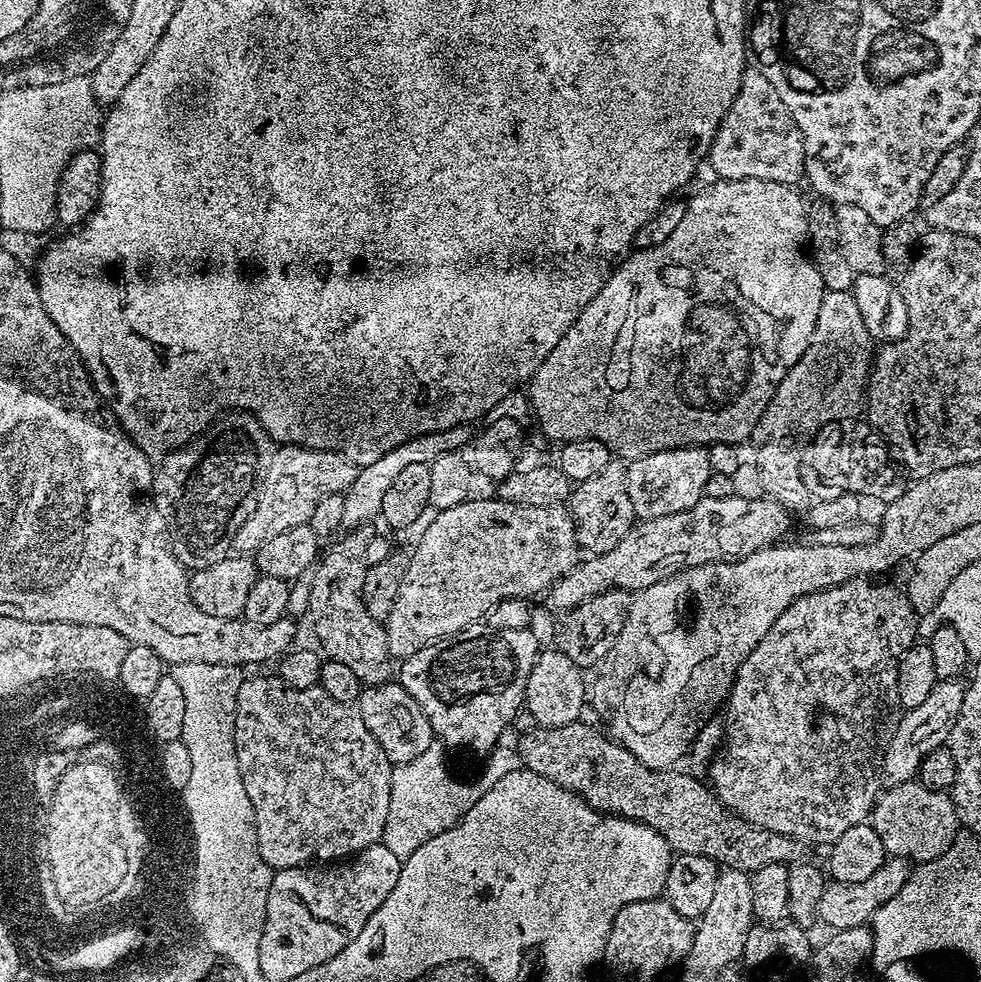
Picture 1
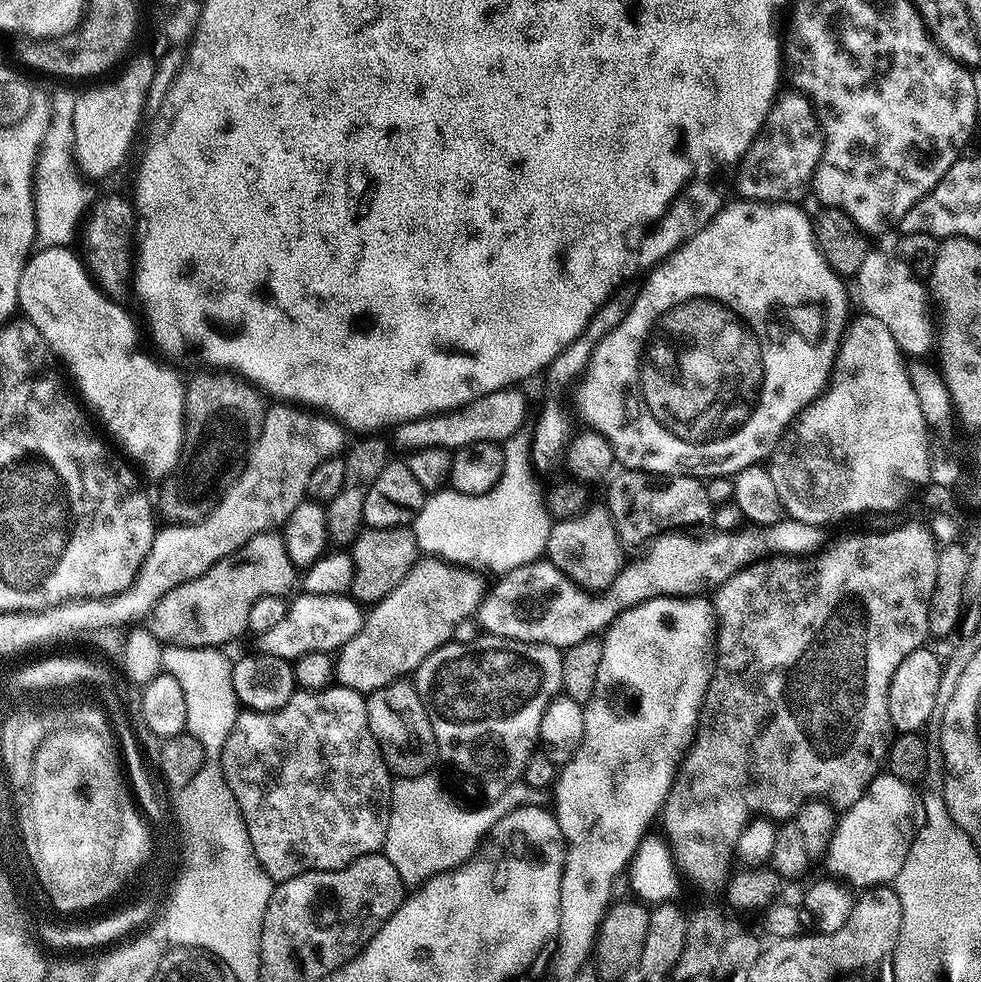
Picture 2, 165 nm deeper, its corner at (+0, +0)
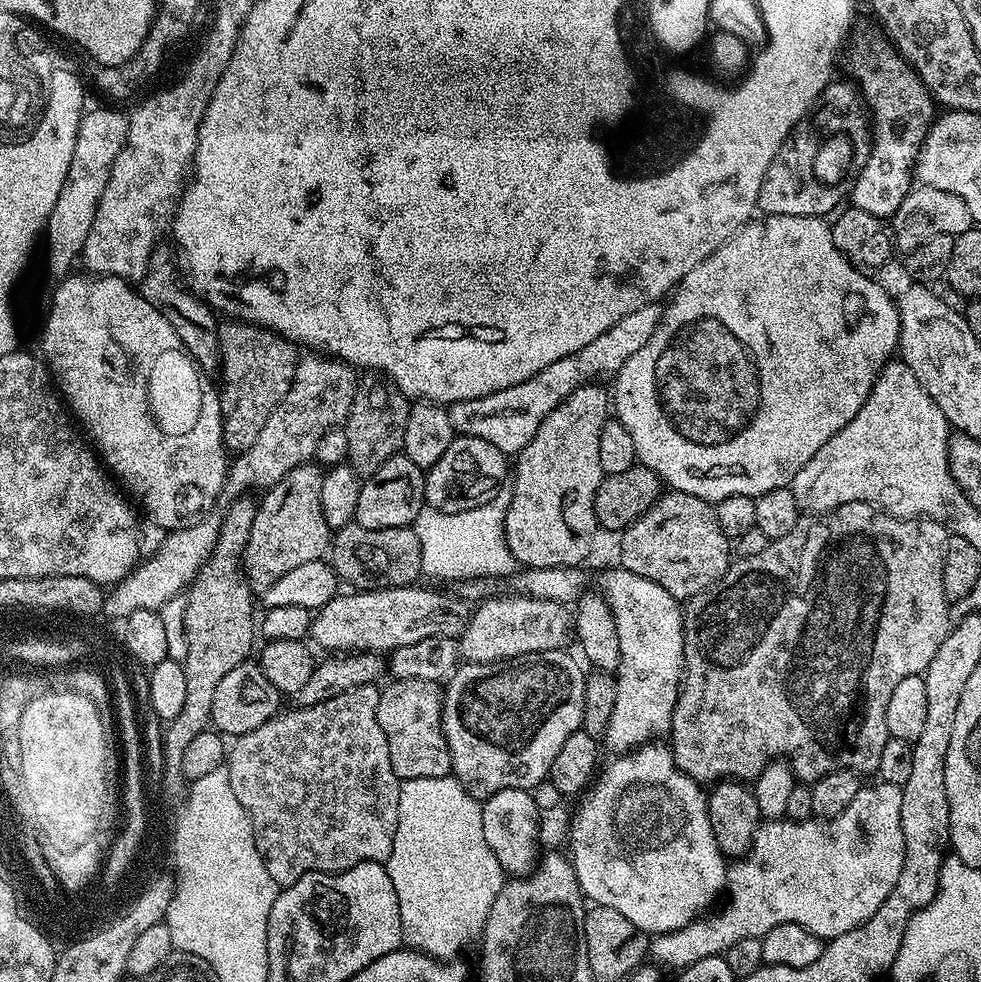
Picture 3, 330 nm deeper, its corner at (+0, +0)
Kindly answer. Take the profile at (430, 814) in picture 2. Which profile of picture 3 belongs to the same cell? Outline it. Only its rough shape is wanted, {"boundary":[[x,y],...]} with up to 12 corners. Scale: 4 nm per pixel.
{"boundary":[[455,776],[401,780],[404,944],[451,961],[504,867]]}

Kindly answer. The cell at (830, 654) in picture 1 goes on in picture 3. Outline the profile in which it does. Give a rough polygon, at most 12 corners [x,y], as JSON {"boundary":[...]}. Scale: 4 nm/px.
{"boundary":[[846,502],[691,597],[670,747],[875,773],[948,529]]}

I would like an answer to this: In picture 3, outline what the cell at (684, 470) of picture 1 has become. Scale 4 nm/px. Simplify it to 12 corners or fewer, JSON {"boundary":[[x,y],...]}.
{"boundary":[[665,491],[619,563],[680,602],[728,572],[715,507]]}

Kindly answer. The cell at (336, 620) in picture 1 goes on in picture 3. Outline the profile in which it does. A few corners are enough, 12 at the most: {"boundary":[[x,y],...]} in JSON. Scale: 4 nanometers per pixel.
{"boundary":[[391,379],[356,385],[347,463],[372,476],[404,447],[409,397]]}

